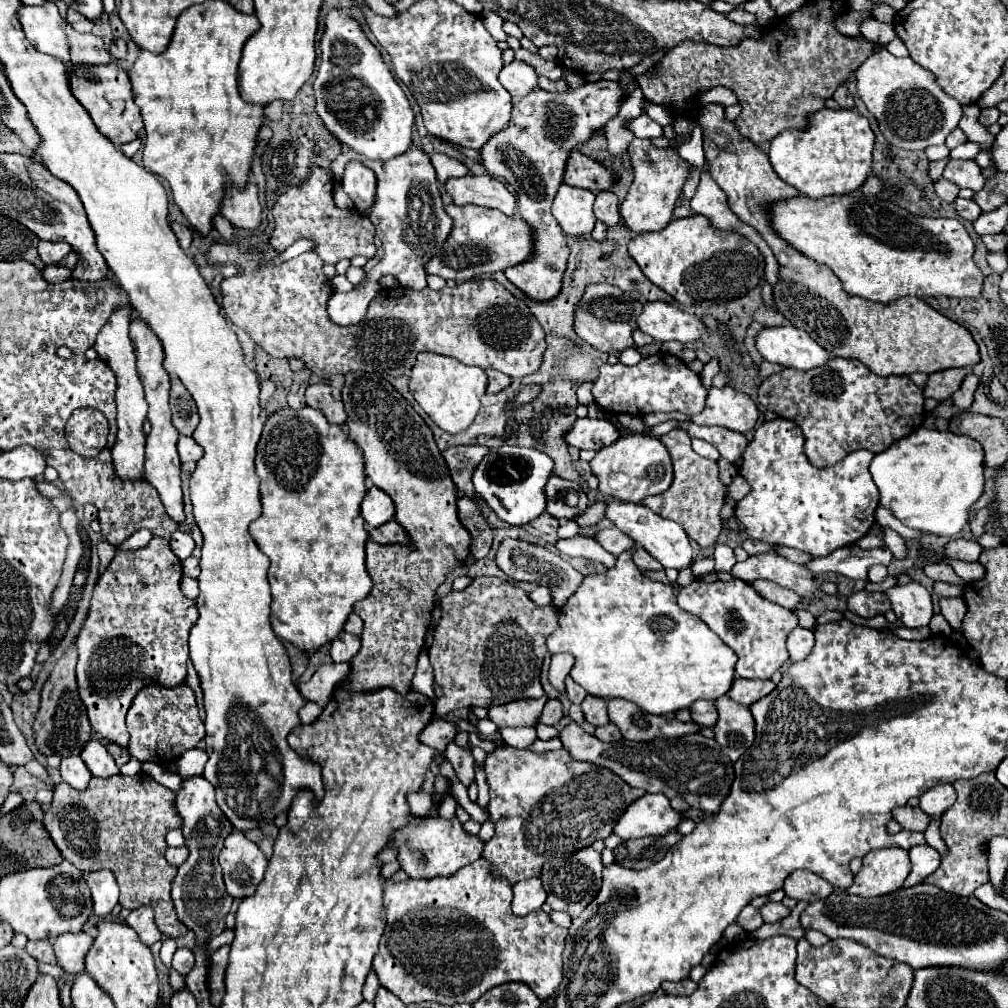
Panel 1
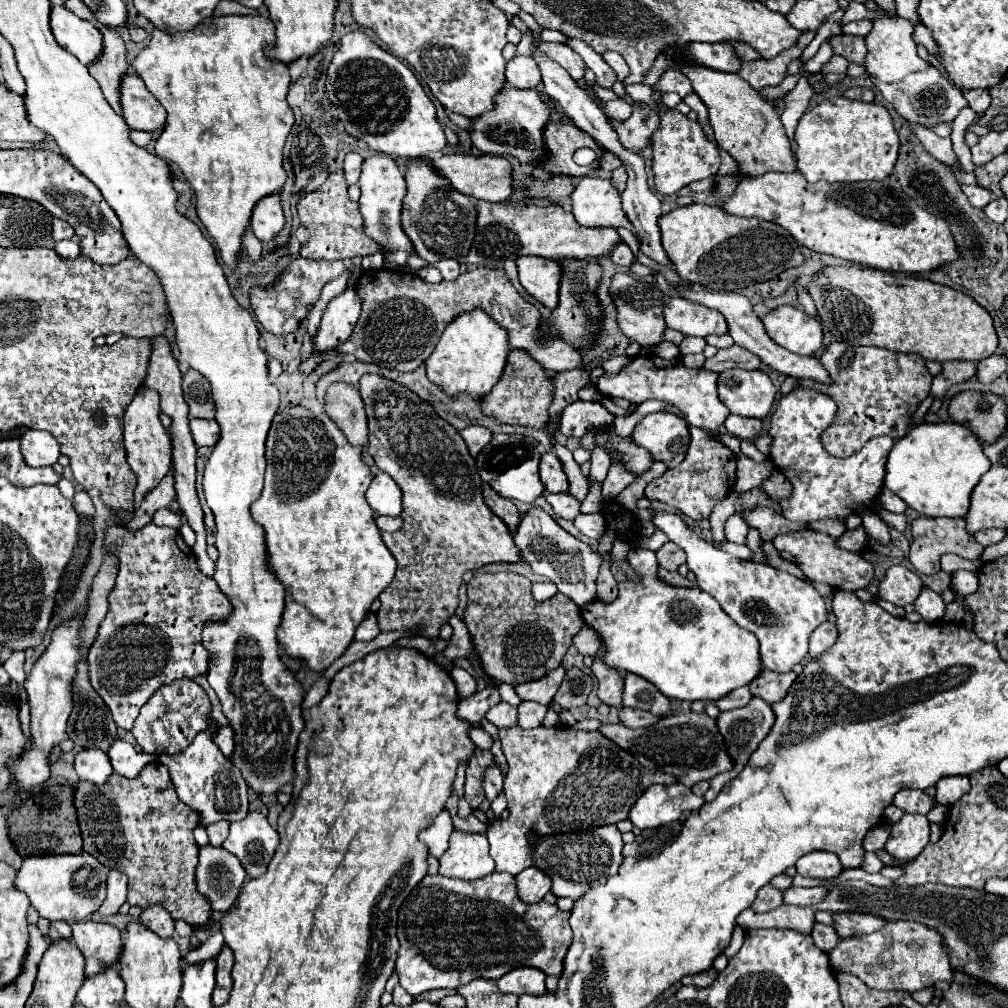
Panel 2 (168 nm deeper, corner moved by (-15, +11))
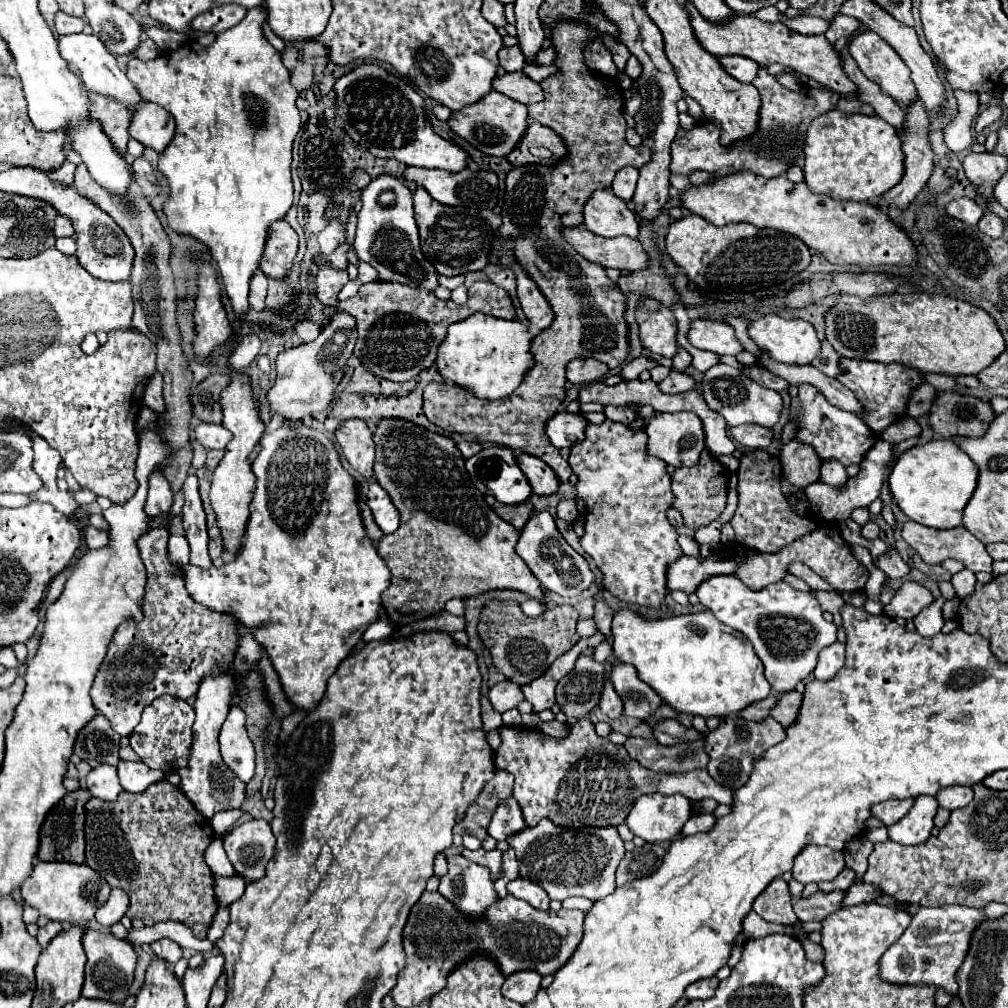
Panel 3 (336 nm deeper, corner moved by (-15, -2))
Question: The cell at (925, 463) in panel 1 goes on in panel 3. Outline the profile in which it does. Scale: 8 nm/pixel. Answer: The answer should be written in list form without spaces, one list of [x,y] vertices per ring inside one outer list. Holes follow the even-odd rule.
[[[933,439],[901,453],[889,475],[893,501],[919,525],[935,529],[953,529],[961,525],[963,509],[969,503],[979,481],[979,469],[971,457],[951,439]]]

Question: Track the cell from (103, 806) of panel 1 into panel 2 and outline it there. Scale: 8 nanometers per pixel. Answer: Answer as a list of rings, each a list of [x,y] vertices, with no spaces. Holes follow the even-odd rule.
[[[161,762],[149,764],[137,778],[129,780],[119,774],[97,786],[91,782],[79,782],[75,792],[75,808],[79,814],[79,826],[83,836],[83,850],[95,856],[107,868],[115,868],[129,878],[127,902],[131,906],[163,906],[173,920],[185,920],[193,926],[203,926],[211,916],[211,902],[199,894],[195,886],[195,868],[199,858],[199,846],[193,830],[199,826],[199,814],[177,798],[175,786],[169,778],[167,768]]]

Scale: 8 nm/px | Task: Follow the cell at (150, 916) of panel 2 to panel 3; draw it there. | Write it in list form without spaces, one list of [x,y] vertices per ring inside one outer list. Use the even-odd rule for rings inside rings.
[[[159,939],[159,941],[155,941],[153,945],[151,945],[151,949],[153,949],[153,953],[157,955],[157,957],[161,957],[161,959],[165,959],[167,963],[177,963],[179,959],[181,959],[181,955],[183,955],[183,949],[177,945],[177,943],[173,943],[173,941],[169,941],[169,939]]]

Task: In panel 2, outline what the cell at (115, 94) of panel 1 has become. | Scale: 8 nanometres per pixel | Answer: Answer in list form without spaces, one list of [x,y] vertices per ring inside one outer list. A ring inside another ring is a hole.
[[[135,74],[123,78],[123,118],[131,130],[157,132],[165,128],[167,112]]]

